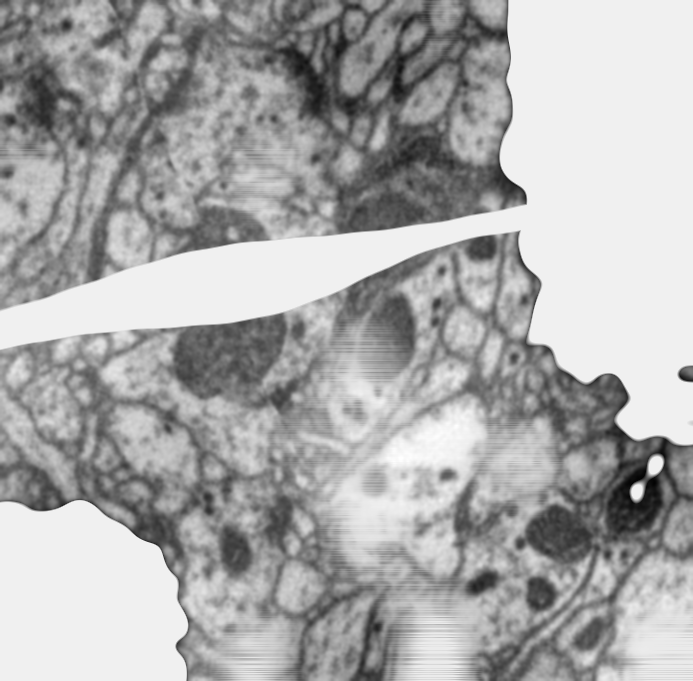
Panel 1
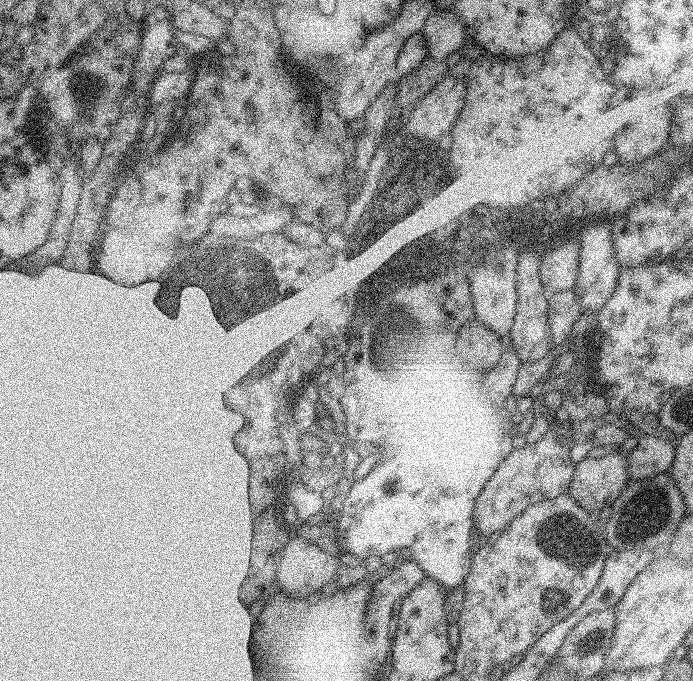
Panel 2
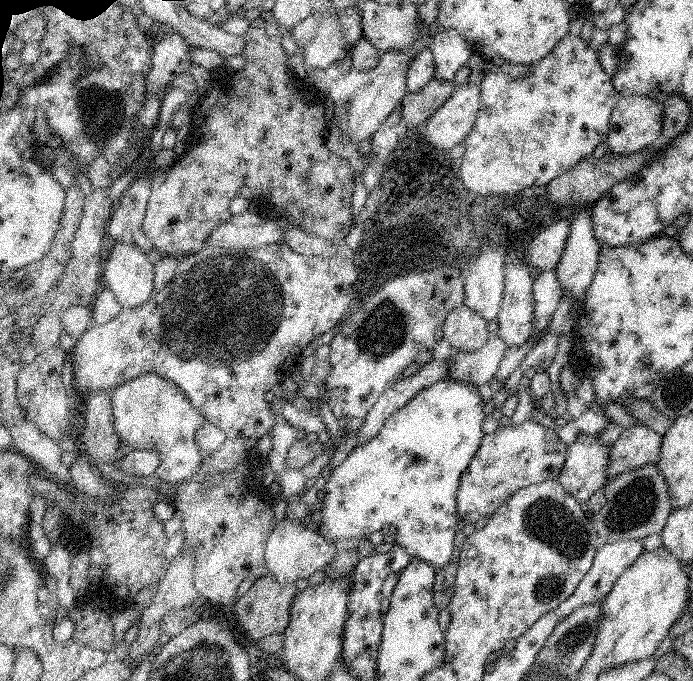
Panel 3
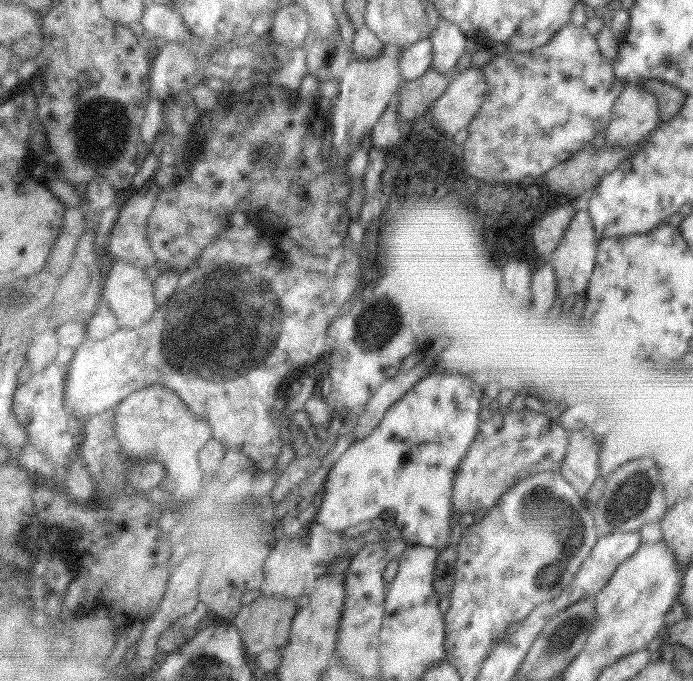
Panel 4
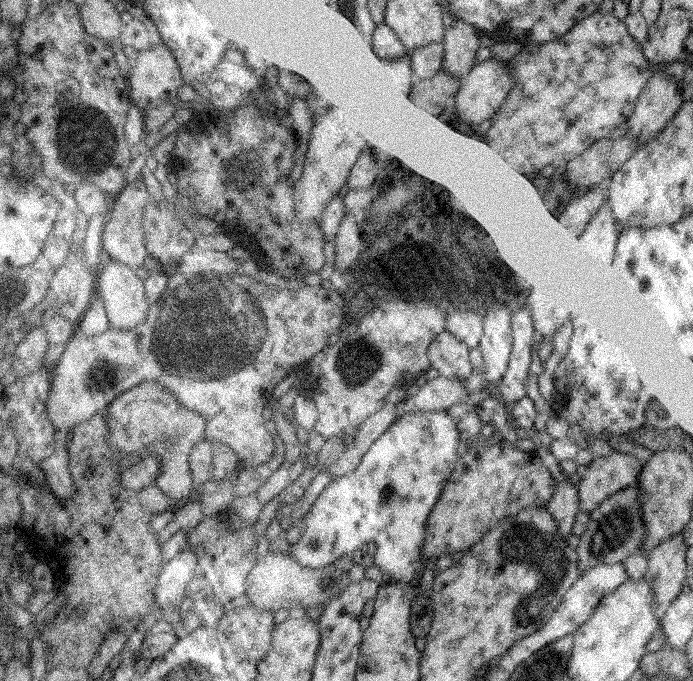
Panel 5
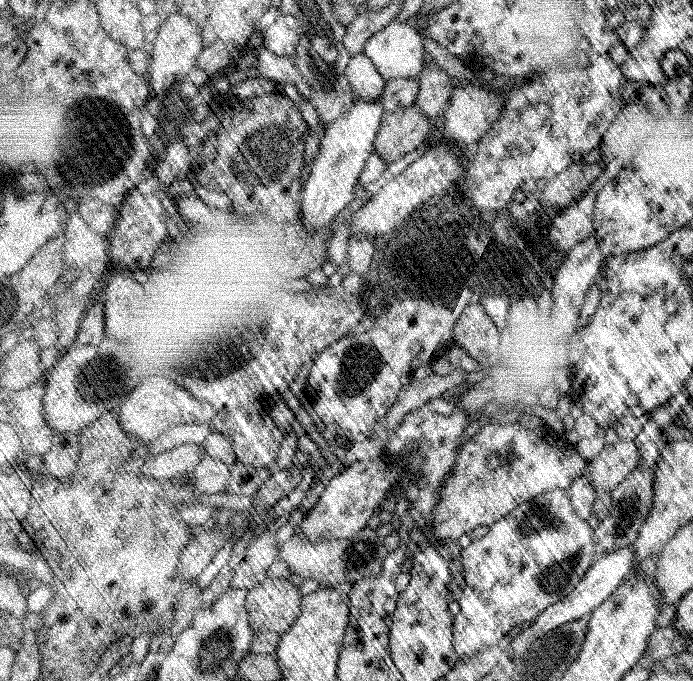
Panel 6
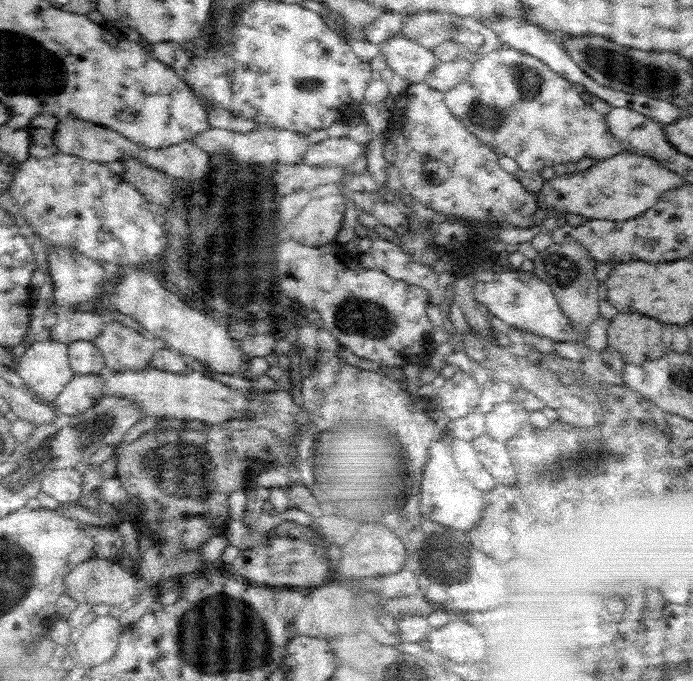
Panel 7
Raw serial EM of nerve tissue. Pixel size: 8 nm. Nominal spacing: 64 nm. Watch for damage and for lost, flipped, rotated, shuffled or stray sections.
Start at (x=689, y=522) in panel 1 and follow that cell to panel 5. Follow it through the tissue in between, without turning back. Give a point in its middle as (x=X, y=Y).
(x=668, y=566)

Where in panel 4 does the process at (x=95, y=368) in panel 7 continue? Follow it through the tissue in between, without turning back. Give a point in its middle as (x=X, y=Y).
(x=417, y=62)

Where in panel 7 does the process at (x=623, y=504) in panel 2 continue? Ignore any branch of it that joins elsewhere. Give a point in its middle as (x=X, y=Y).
(x=430, y=28)

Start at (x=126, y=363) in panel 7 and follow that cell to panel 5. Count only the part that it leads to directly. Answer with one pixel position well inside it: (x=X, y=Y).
(x=429, y=97)

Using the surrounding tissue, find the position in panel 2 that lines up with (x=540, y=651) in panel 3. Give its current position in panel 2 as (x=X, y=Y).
(x=548, y=663)

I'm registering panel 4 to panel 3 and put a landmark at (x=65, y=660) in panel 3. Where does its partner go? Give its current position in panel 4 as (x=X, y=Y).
(x=65, y=673)

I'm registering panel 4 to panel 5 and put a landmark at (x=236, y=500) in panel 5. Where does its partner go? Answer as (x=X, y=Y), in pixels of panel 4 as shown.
(x=249, y=499)

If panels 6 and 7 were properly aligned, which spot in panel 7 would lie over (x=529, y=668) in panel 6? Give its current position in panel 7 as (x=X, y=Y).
(x=619, y=75)

